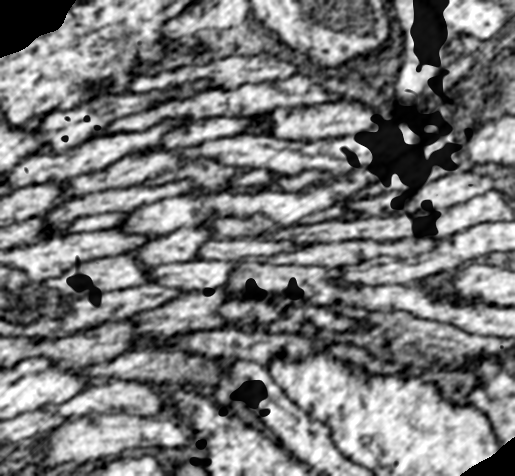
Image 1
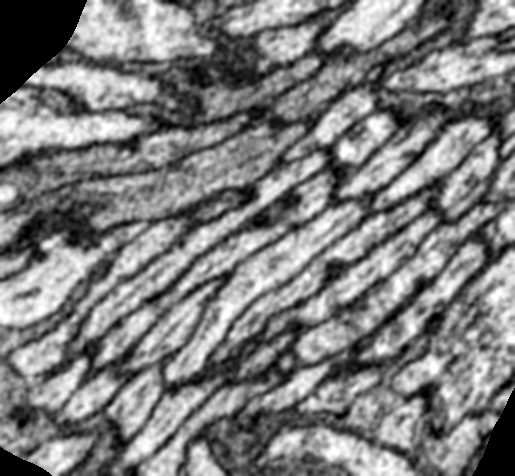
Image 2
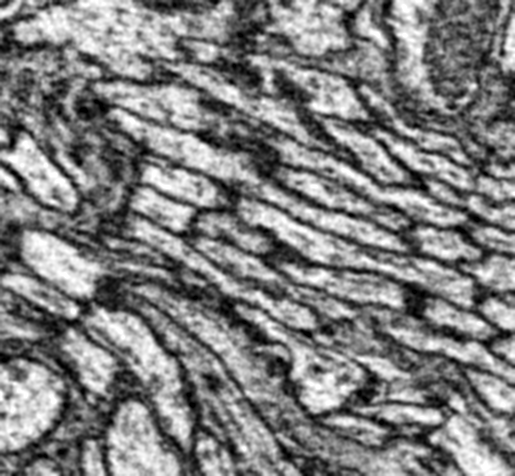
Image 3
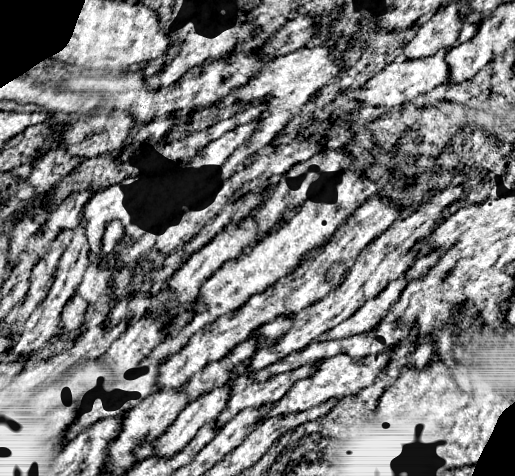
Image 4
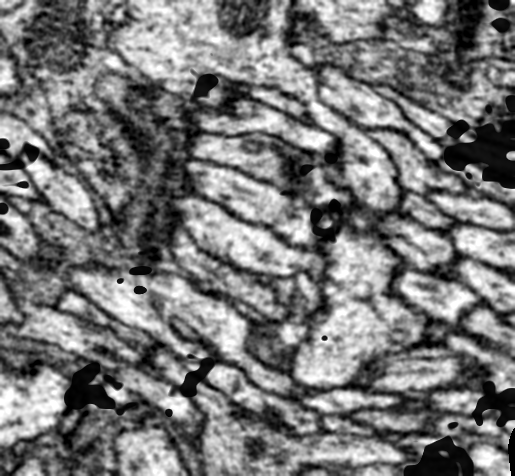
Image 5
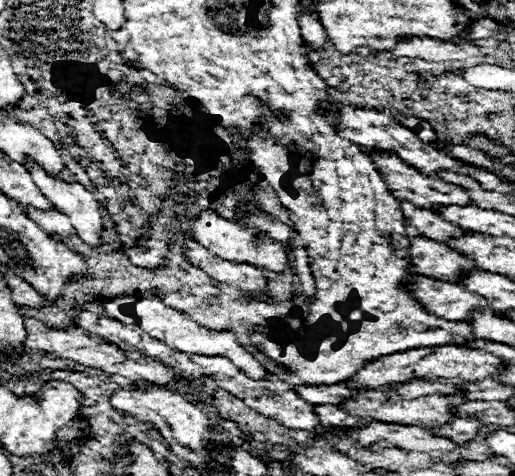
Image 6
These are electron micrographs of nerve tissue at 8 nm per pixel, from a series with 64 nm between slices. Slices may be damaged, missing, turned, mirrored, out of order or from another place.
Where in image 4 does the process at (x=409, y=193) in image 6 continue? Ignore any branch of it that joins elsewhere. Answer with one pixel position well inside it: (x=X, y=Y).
(x=246, y=392)

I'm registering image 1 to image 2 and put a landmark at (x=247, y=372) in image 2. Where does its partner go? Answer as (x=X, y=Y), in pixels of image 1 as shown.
(x=329, y=132)

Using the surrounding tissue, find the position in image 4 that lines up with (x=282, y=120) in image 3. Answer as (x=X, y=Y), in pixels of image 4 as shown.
(x=351, y=324)

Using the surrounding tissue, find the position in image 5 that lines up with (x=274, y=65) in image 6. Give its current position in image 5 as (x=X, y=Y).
(x=276, y=59)

